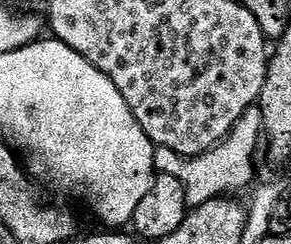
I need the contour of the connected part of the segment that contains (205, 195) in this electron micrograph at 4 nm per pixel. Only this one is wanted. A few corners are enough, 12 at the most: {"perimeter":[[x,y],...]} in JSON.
{"perimeter":[[250,106],[195,158],[155,146],[157,173],[184,184],[187,207],[237,195],[254,178],[262,113]]}

